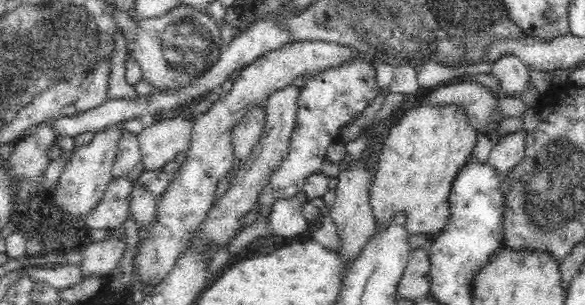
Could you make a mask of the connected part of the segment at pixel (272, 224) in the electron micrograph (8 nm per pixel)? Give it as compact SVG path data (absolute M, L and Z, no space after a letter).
M296 197L278 199L271 208L268 221L270 233L281 237L299 235L308 228L308 221L302 214L302 203Z

